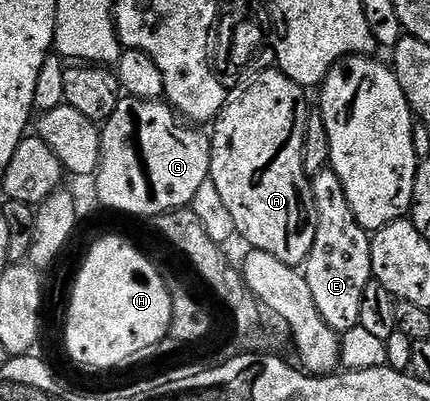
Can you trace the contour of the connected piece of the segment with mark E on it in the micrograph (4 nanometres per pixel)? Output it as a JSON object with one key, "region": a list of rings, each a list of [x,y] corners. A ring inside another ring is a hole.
{"region":[[[326,167],[316,172],[312,187],[316,201],[317,233],[311,256],[305,264],[307,284],[318,312],[335,332],[342,333],[359,326],[365,285],[373,279],[373,243],[368,232],[356,220],[334,170]]]}

